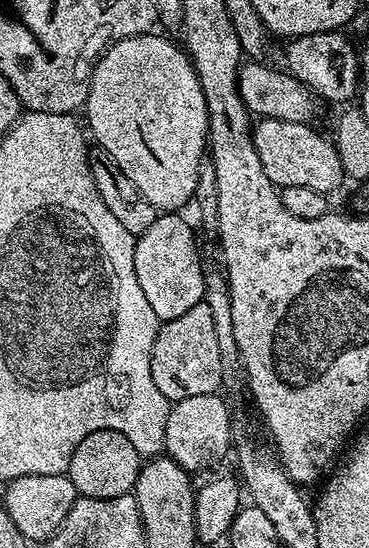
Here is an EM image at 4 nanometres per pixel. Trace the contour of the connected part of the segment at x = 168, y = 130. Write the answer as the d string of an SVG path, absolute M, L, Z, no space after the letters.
M155 35L130 36L124 40L114 41L107 51L96 60L95 69L91 72L91 89L87 95L85 105L88 124L86 124L86 127L89 129L89 132L89 127L91 127L91 132L95 135L94 143L111 155L113 162L117 162L121 174L125 174L125 178L129 178L129 182L133 182L133 186L137 186L137 190L141 190L143 197L156 210L162 210L164 213L171 214L176 210L183 210L179 208L185 207L187 203L190 205L197 190L199 168L204 165L205 153L209 148L209 141L207 139L207 107L205 106L205 94L201 90L194 65L191 63L186 51L176 41L175 45L173 41L166 40L163 36Z

